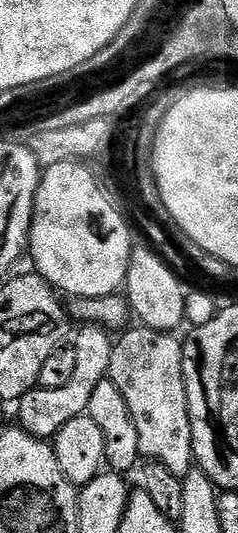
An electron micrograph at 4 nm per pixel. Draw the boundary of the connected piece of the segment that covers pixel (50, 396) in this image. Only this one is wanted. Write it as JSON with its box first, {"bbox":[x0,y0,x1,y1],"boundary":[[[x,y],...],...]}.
{"bbox":[17,323,115,440],"boundary":[[[97,323],[80,326],[74,332],[73,346],[77,353],[77,369],[66,385],[61,385],[61,389],[45,389],[38,386],[34,391],[25,393],[17,401],[17,407],[19,407],[18,426],[30,435],[34,435],[36,439],[54,440],[55,435],[61,433],[61,428],[68,421],[73,421],[73,417],[87,414],[89,396],[97,390],[97,385],[101,385],[101,381],[109,376],[109,365],[113,361],[115,345],[112,332],[108,328],[100,327]]]}

